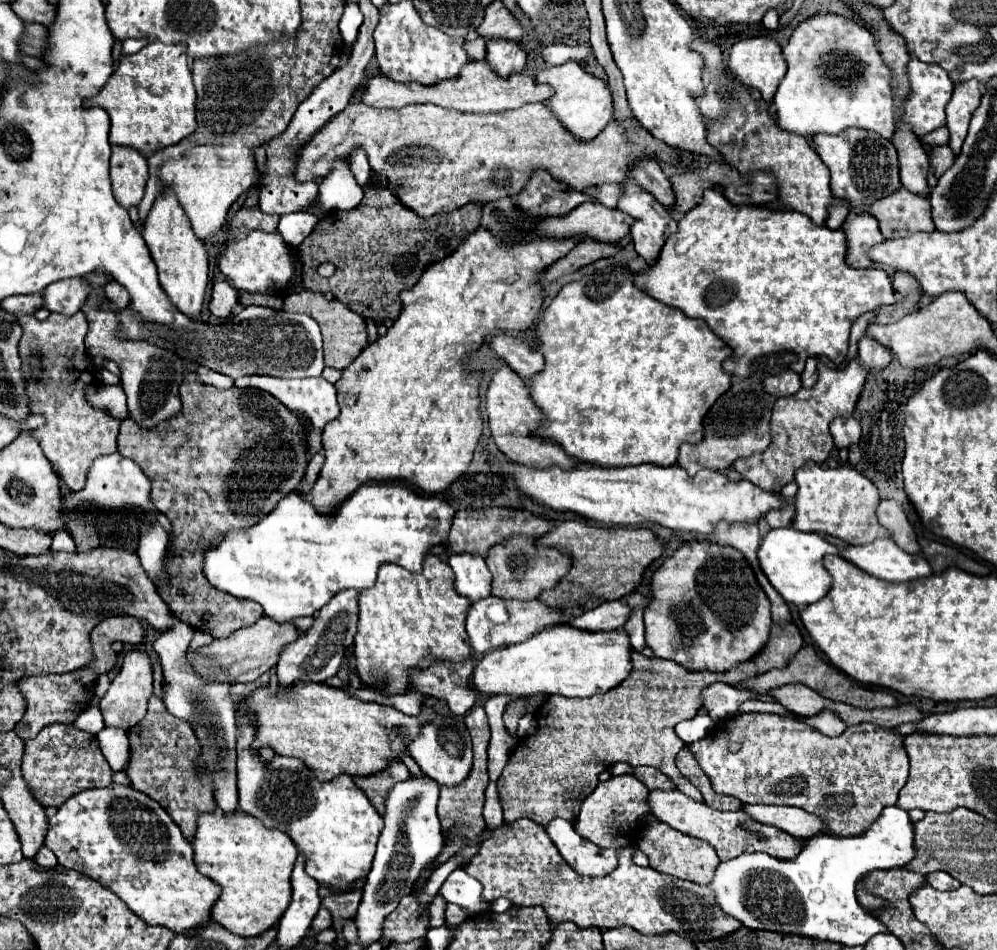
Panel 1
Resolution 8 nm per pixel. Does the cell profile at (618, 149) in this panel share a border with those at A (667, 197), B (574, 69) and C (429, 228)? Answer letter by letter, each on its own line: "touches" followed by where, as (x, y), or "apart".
A: touches (639, 160)
B: touches (569, 131)
C: touches (430, 215)

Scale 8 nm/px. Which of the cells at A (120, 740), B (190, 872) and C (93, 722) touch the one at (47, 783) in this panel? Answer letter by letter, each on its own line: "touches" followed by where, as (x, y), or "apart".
A: touches (102, 753)
B: touches (83, 790)
C: touches (83, 730)

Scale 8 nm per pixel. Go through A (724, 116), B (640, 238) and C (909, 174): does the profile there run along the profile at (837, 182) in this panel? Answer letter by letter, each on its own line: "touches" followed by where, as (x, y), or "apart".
A: touches (824, 164)
B: apart
C: touches (897, 161)

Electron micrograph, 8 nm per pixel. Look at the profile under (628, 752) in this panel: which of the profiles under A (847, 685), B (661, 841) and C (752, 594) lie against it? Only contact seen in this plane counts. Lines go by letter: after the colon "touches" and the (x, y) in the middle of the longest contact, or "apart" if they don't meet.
A: touches (773, 668)
B: apart
C: touches (717, 671)

